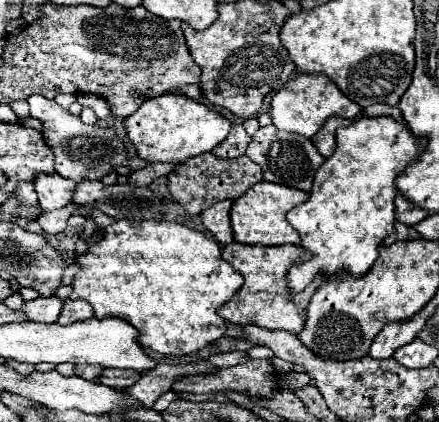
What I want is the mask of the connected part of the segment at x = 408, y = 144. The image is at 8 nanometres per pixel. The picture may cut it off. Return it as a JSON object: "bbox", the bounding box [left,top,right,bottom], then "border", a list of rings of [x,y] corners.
{"bbox":[285,117,423,297],"border":[[[359,117],[349,127],[337,129],[337,149],[315,173],[309,199],[287,213],[287,221],[297,229],[301,237],[301,247],[311,253],[311,259],[291,265],[285,273],[289,297],[301,293],[309,283],[313,283],[315,277],[333,279],[341,273],[363,277],[373,267],[381,241],[395,231],[395,177],[407,163],[417,157],[419,149],[423,149],[423,141],[413,137],[407,125],[397,123],[391,117]]]}

